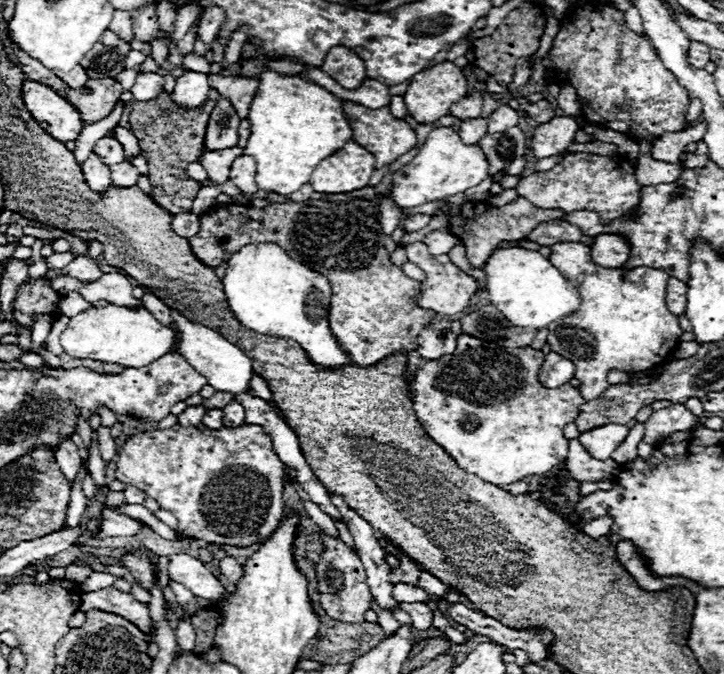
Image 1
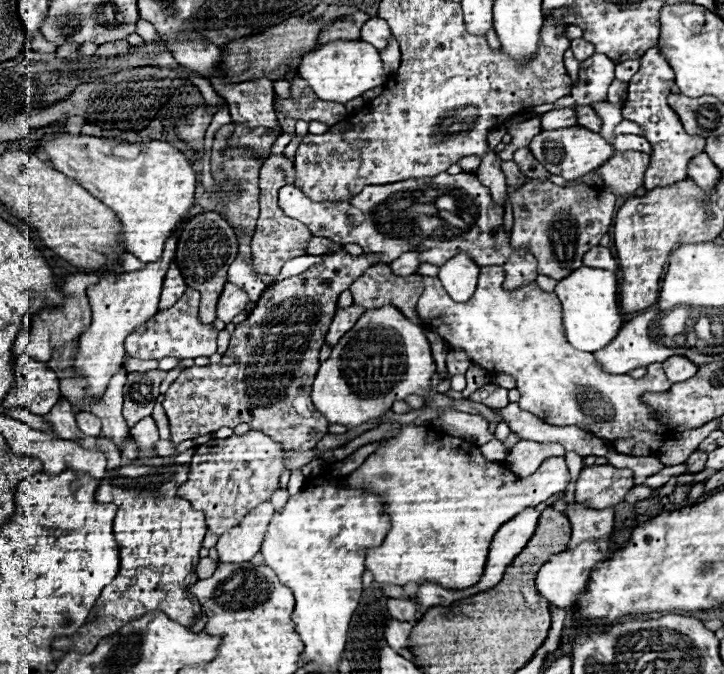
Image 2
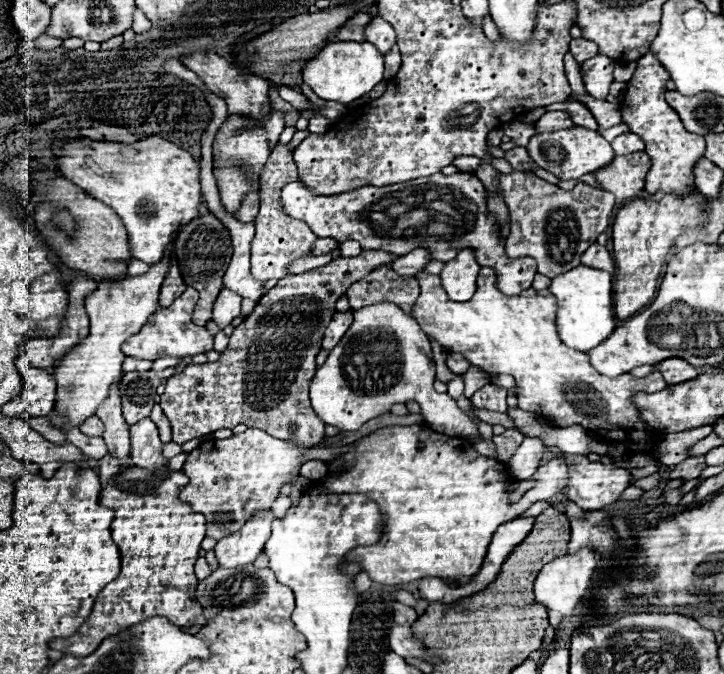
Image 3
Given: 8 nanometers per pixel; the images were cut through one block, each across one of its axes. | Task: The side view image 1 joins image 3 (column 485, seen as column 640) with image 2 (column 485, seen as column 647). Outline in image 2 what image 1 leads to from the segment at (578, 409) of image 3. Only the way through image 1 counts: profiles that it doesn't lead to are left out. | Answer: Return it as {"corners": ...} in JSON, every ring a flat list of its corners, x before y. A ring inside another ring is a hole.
{"corners":[[498,266,480,268,478,288,468,302,454,302,446,290,442,288,438,278,424,276,424,294,418,300,418,316,426,330,436,332,450,348,460,348,468,354,468,358,482,366,484,370,504,372,516,378,520,392,520,408,540,416,544,422,554,426,578,426,596,438,608,440,618,454,630,456,650,456,658,454,664,436,668,438,668,428,654,420,652,410,640,402,645,392,664,392,672,386,672,382,662,372,662,364,650,364,644,378,614,376,600,370,594,356,590,352,580,352,572,348,564,338,562,328,562,308,560,300,554,292,544,292,536,286,536,282,522,286,520,290,506,292,502,288,504,272]]}

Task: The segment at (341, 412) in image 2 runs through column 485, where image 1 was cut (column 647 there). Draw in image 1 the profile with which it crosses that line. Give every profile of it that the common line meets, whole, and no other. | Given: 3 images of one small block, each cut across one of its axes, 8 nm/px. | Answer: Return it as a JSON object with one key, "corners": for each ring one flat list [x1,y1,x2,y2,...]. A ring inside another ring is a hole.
{"corners":[[674,404,670,408,652,412,650,418,644,422,642,442,656,444,662,436,680,432,680,430,690,430,696,420,698,418,694,414,690,414,682,404]]}

